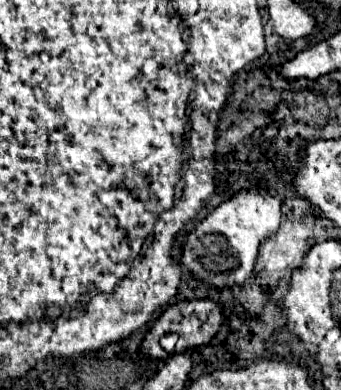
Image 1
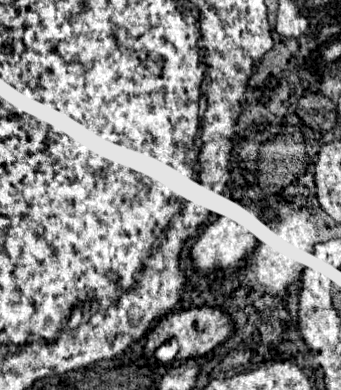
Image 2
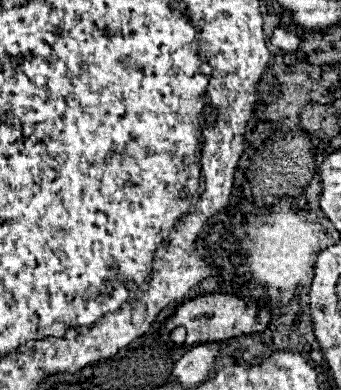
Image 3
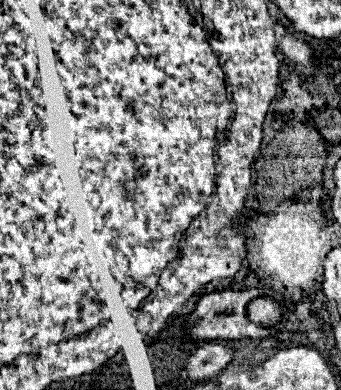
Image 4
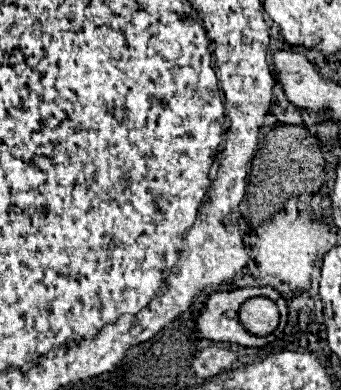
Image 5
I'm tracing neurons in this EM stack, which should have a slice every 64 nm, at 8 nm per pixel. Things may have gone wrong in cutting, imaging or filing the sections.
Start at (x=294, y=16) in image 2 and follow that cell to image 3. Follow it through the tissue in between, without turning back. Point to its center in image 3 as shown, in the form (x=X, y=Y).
(x=284, y=40)

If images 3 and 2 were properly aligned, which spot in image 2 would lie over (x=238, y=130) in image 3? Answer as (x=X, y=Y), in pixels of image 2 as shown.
(x=242, y=122)

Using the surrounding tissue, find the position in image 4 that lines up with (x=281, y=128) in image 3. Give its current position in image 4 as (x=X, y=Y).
(x=288, y=126)

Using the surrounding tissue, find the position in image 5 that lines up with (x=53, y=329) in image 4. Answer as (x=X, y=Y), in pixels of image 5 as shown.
(x=60, y=327)

